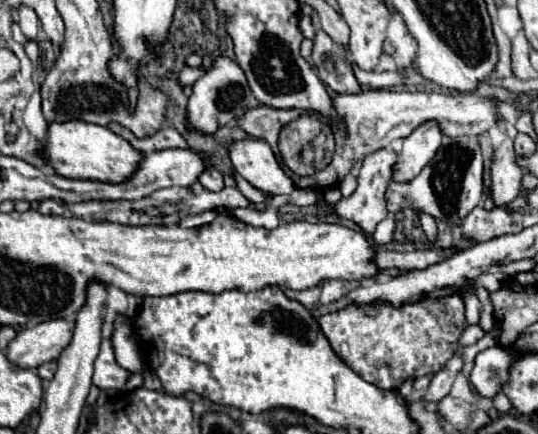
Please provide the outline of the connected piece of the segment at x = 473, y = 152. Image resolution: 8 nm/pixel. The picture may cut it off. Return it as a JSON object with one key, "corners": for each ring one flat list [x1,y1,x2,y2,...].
{"corners":[[462,136,454,138,448,146,442,146,434,160,426,164,426,168,412,182,390,182,386,190,386,208,392,214,406,208,420,210,418,213,422,229,428,241,433,243,437,237,437,227,433,218,446,222,448,226,458,226,470,214,470,210,482,202,482,198,482,152,480,146,474,144,468,136]]}

